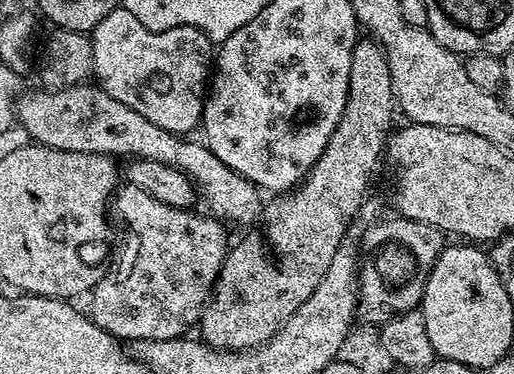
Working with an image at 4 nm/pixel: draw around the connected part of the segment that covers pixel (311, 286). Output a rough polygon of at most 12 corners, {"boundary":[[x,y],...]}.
{"boundary":[[358,39],[323,154],[230,247],[199,336],[257,348],[311,298],[394,127]]}

